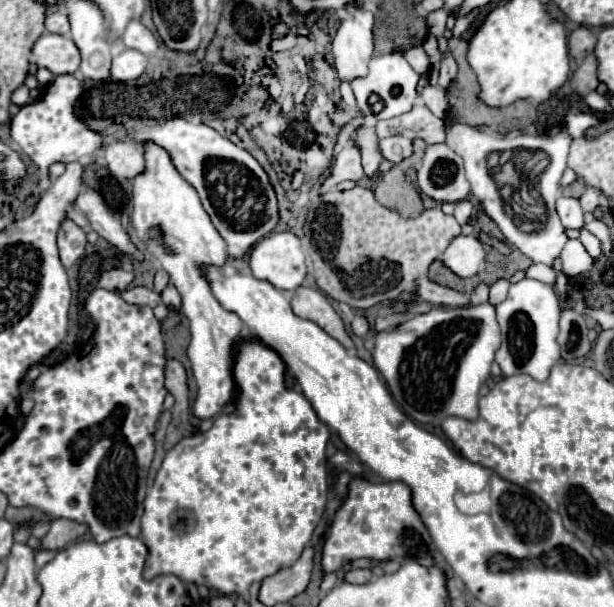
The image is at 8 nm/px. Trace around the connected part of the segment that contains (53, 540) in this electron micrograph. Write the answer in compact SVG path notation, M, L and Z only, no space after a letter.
M53 520L49 532L41 538L41 548L43 550L63 550L65 546L69 546L75 538L83 536L87 532L87 528L83 524L71 522L71 520Z

